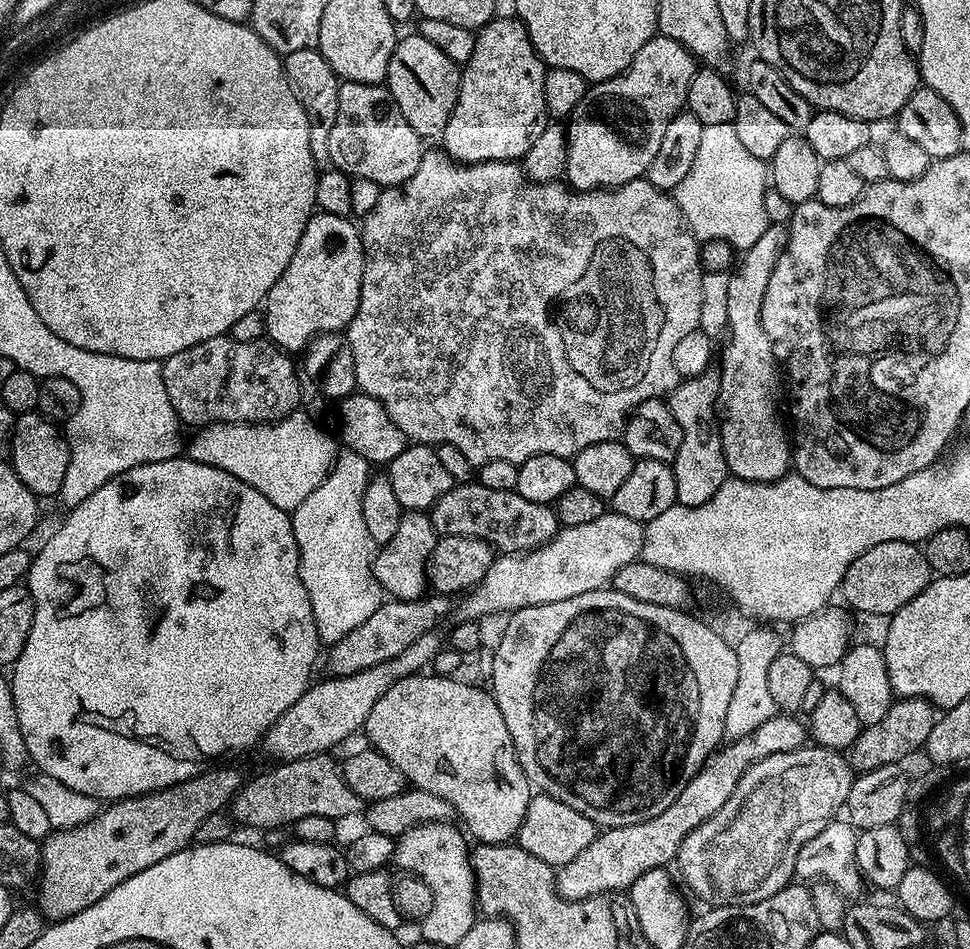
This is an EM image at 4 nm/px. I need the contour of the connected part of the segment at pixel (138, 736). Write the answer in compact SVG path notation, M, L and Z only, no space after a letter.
M177 458L175 460L163 460L162 462L150 462L142 466L134 466L134 470L126 470L118 474L106 486L94 490L90 498L86 498L74 509L67 513L64 525L45 542L32 557L32 565L26 577L26 587L28 593L34 598L34 622L30 626L30 638L26 638L26 646L16 663L10 668L10 683L12 685L12 701L16 707L16 717L18 726L22 730L22 738L26 738L26 750L28 759L33 765L37 764L39 771L50 778L58 778L62 786L70 786L70 790L78 790L78 794L86 794L90 798L101 802L115 802L118 800L129 800L132 796L145 796L148 792L161 792L163 788L173 788L175 784L186 782L190 778L200 776L207 772L217 762L224 762L227 756L236 756L239 752L244 752L247 748L252 748L261 743L264 735L302 698L302 694L310 687L313 679L312 667L316 664L316 651L322 648L320 635L314 622L314 610L310 606L310 594L306 594L306 586L300 577L300 551L298 542L294 538L292 529L292 517L285 509L274 506L266 494L258 494L254 486L234 478L221 468L206 466L197 460L187 458Z

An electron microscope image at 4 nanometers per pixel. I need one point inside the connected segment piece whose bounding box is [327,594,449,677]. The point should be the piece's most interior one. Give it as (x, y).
(392, 628)

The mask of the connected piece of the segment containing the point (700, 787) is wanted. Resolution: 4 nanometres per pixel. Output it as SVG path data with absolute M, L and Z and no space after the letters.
M778 714L762 722L758 730L746 734L741 740L717 748L701 766L700 773L684 787L682 794L678 794L670 806L666 806L666 810L662 810L662 814L658 814L658 818L650 818L634 826L603 829L596 840L582 850L582 854L577 854L556 872L556 893L567 900L585 900L603 892L623 893L631 889L635 880L642 878L648 870L671 865L680 852L682 842L695 828L702 826L706 818L718 814L718 810L726 806L726 798L730 798L738 778L742 778L744 771L755 760L775 752L805 747L806 728L796 719L792 714Z

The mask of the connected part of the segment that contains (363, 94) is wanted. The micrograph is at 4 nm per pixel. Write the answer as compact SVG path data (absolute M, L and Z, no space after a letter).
M353 80L343 81L338 92L338 118L334 118L334 130L330 130L330 164L339 172L344 172L353 178L370 178L370 182L378 182L381 189L403 186L404 183L418 170L420 159L426 151L422 146L422 138L406 122L402 110L394 102L383 83L363 84Z

